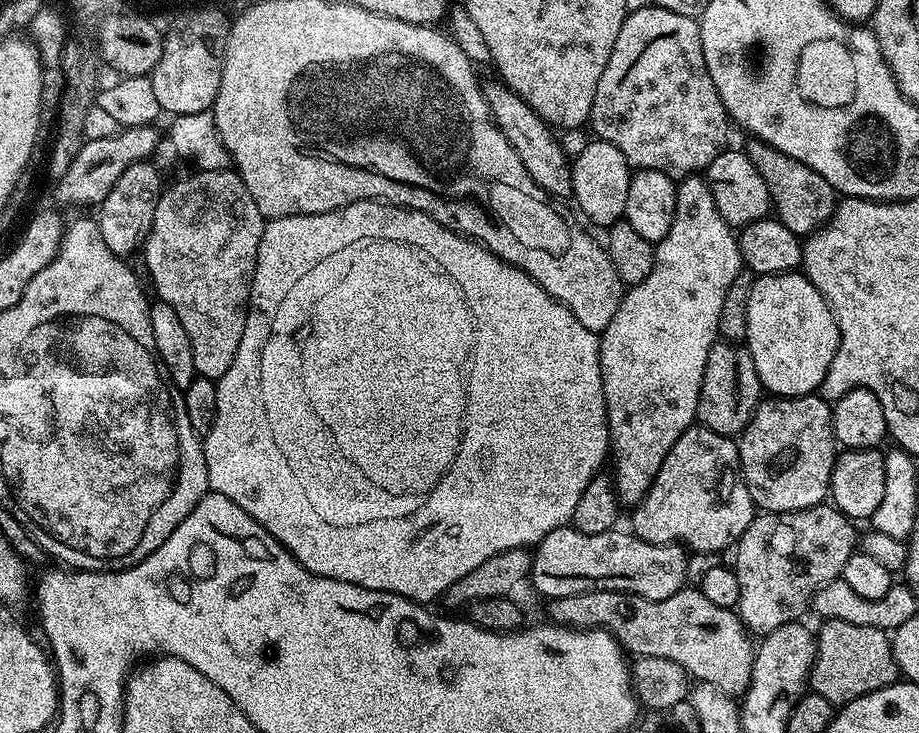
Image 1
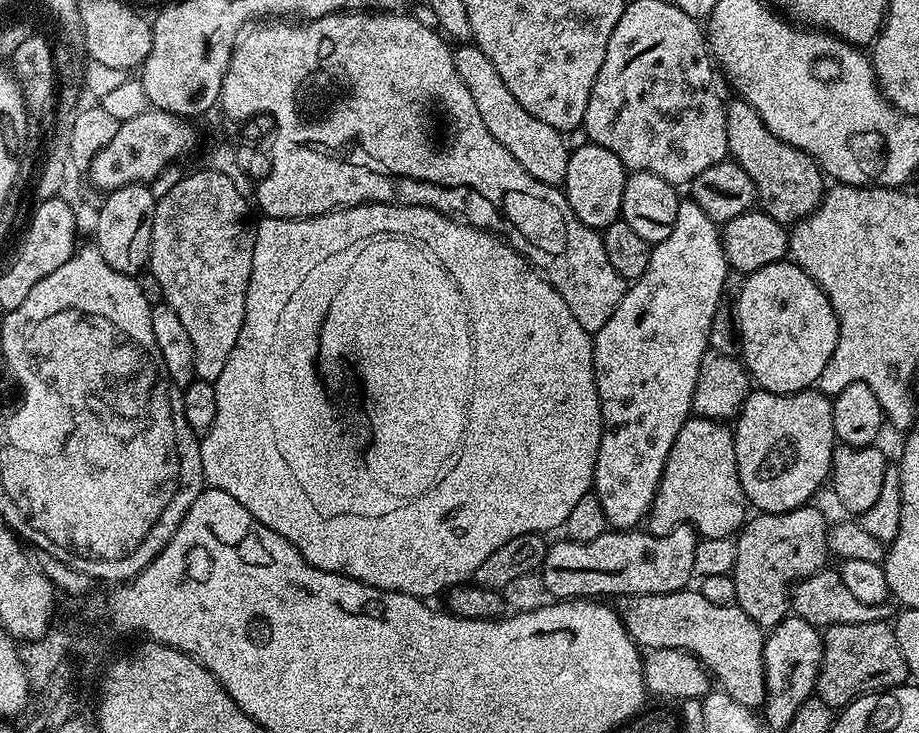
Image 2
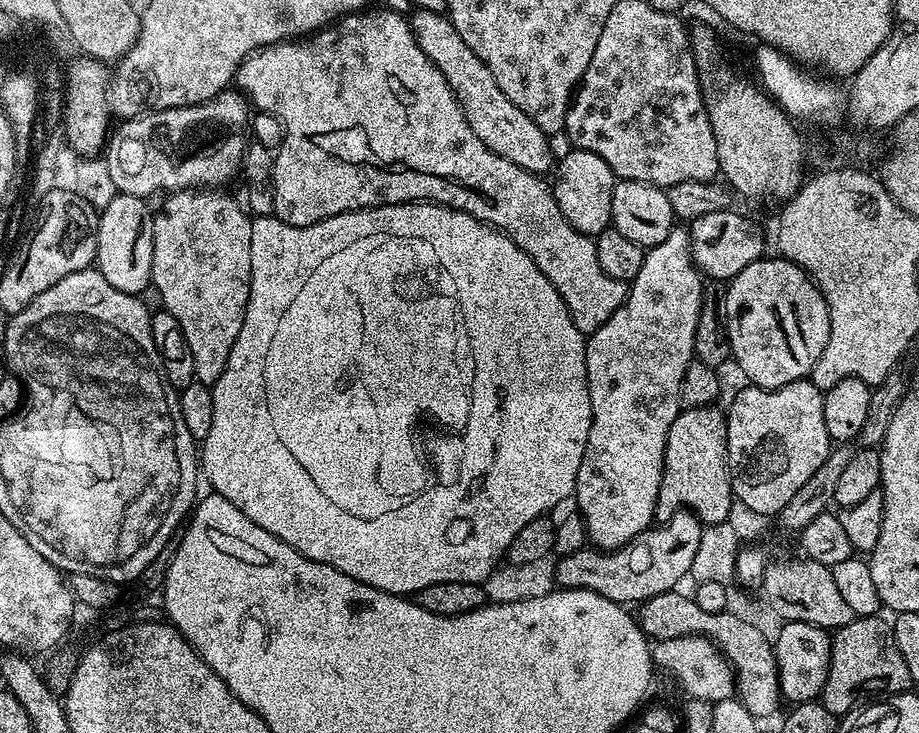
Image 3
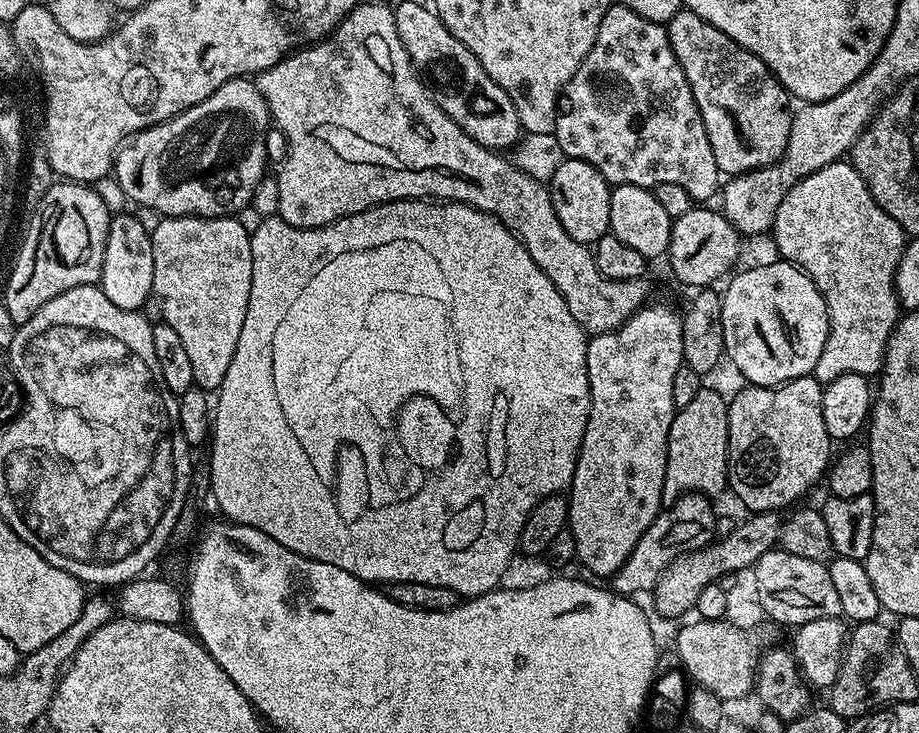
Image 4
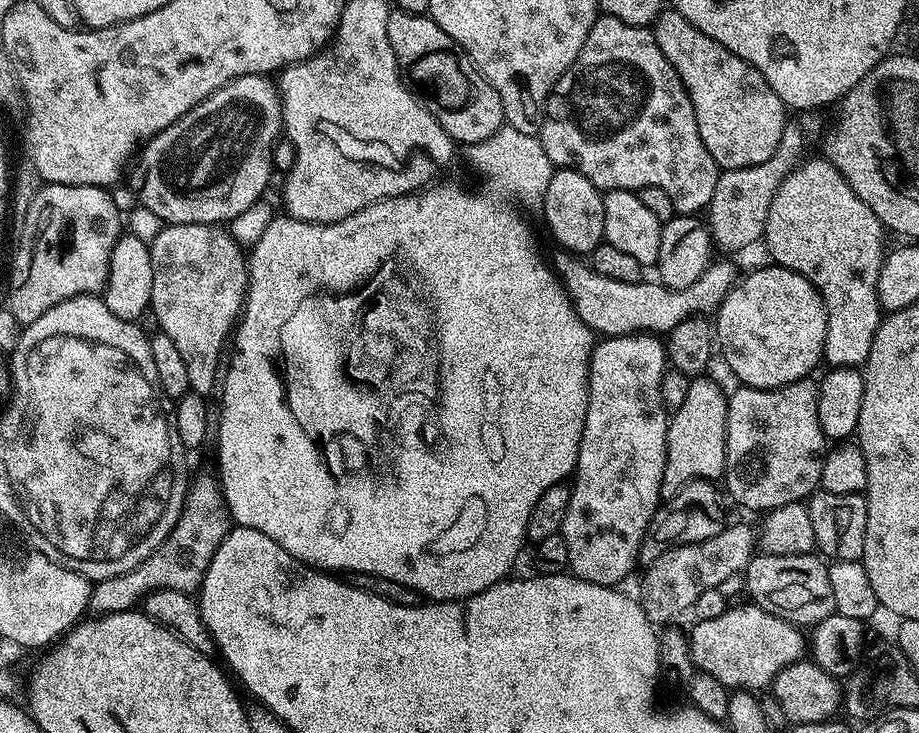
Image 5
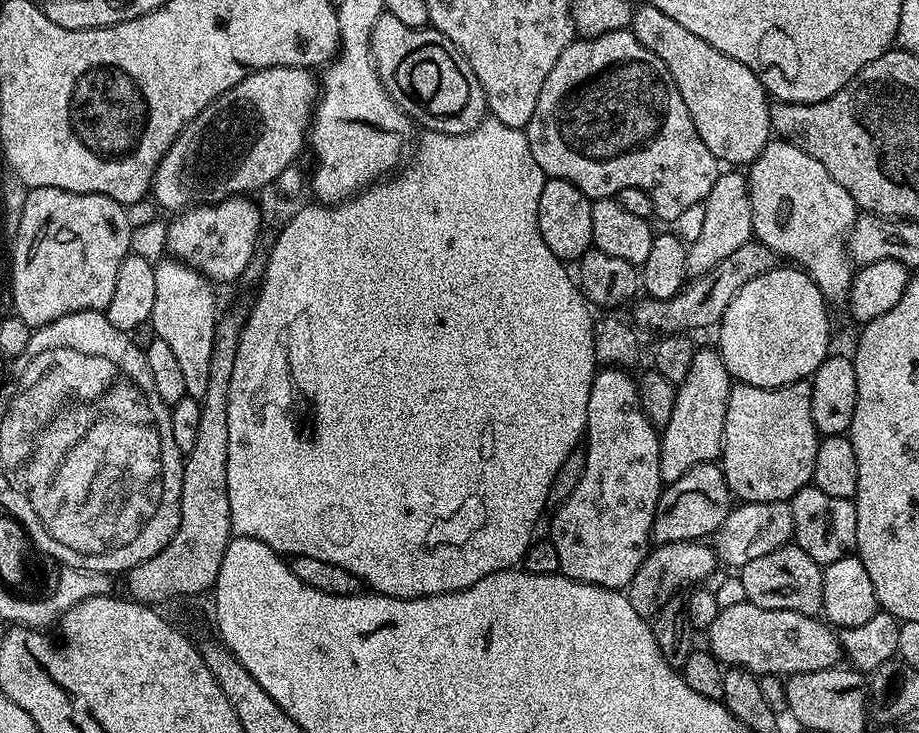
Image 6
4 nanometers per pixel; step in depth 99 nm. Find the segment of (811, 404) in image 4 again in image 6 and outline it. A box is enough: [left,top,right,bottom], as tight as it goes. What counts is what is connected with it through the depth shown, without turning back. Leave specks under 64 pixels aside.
[718,381,821,501]

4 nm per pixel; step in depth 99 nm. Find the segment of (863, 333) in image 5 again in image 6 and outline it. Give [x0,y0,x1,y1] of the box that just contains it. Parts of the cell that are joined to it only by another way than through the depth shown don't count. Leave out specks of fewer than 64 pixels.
[746,138,858,305]

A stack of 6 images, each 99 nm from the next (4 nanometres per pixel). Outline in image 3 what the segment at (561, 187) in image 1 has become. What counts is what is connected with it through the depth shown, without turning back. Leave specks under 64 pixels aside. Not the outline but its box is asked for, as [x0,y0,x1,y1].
[410,8,554,174]

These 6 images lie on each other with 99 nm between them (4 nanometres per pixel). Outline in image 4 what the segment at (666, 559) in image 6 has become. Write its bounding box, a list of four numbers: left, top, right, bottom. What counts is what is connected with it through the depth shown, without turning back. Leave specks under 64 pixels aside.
[652,511,783,618]

